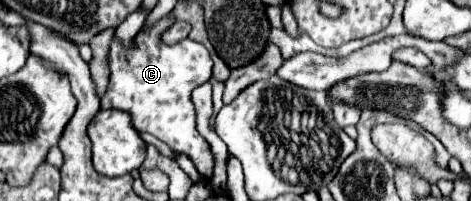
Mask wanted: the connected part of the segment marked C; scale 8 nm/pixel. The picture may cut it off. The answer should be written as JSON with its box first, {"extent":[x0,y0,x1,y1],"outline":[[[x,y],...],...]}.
{"extent":[102,20,214,180],"outline":[[[164,20],[140,30],[134,38],[134,48],[122,46],[118,38],[112,38],[108,50],[108,88],[102,96],[102,110],[124,110],[132,114],[134,126],[140,132],[148,132],[166,142],[172,150],[186,154],[204,180],[212,178],[214,154],[210,144],[196,130],[196,108],[190,94],[196,86],[204,84],[212,76],[212,58],[208,50],[192,40],[182,40],[174,46],[164,44],[162,38]]]}

